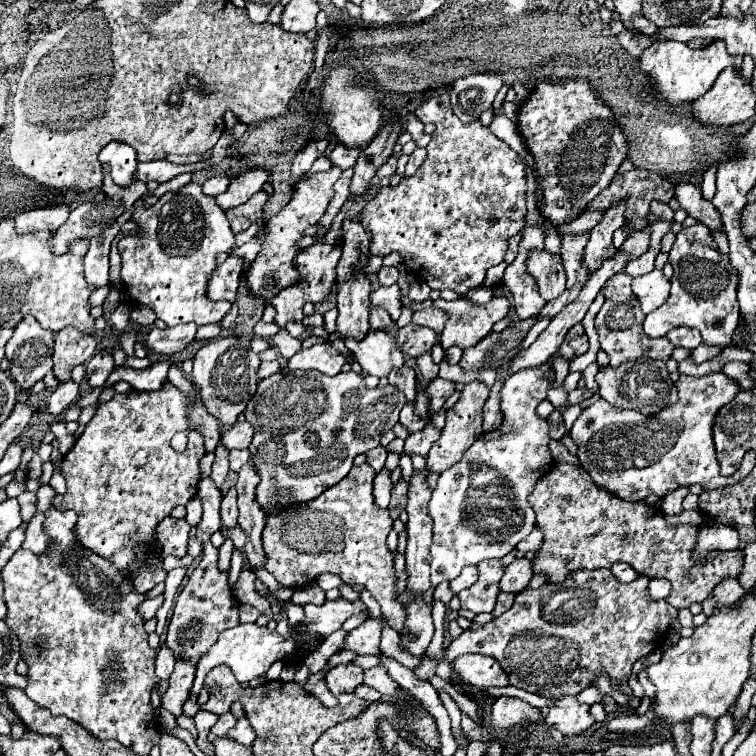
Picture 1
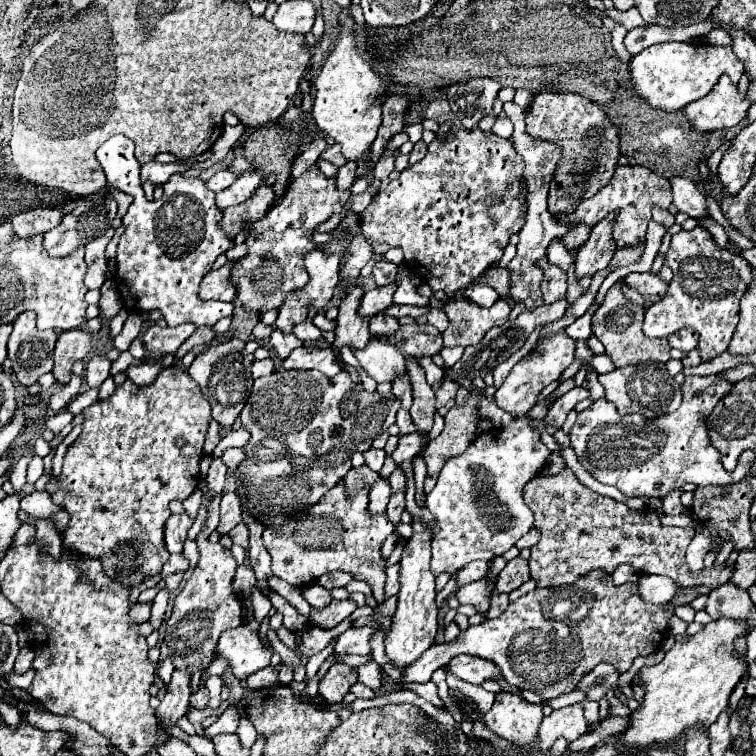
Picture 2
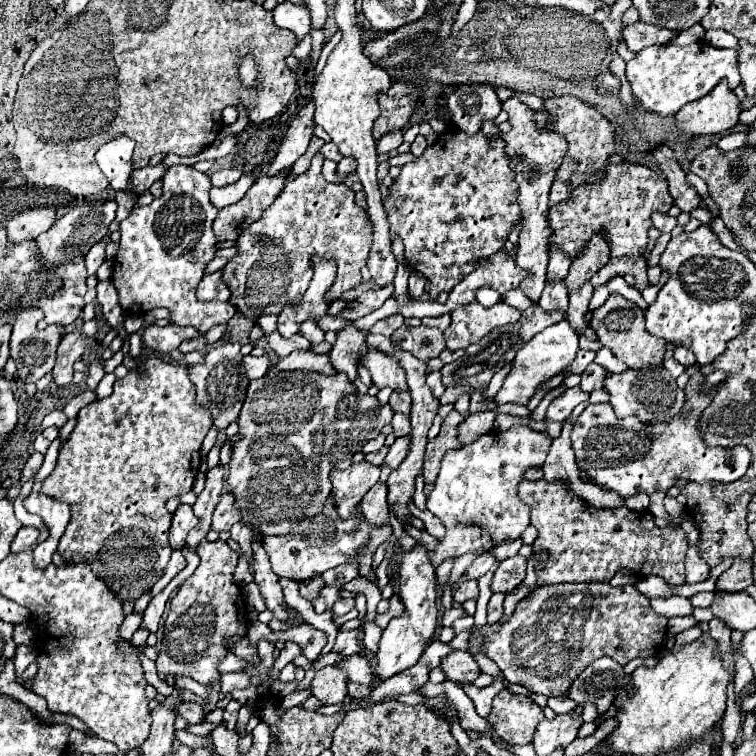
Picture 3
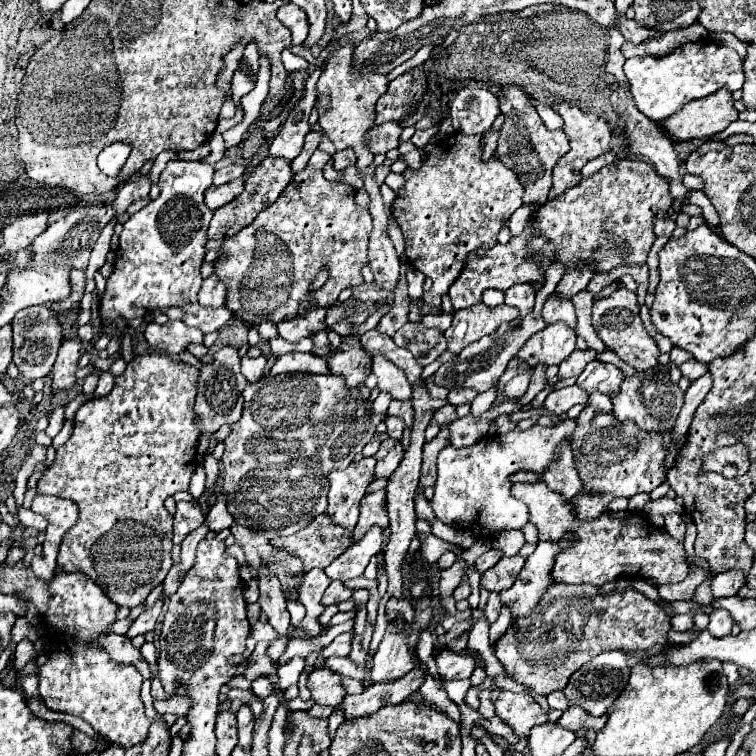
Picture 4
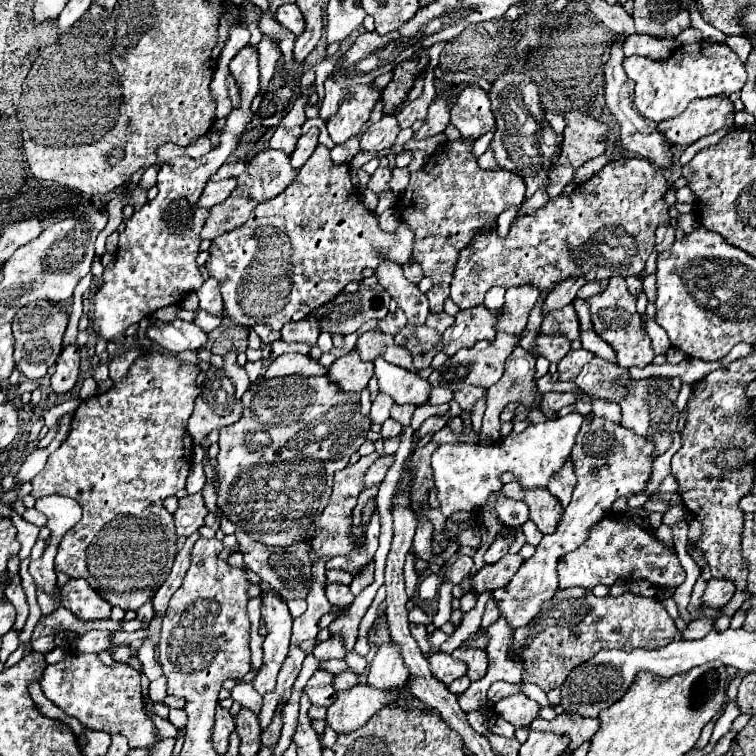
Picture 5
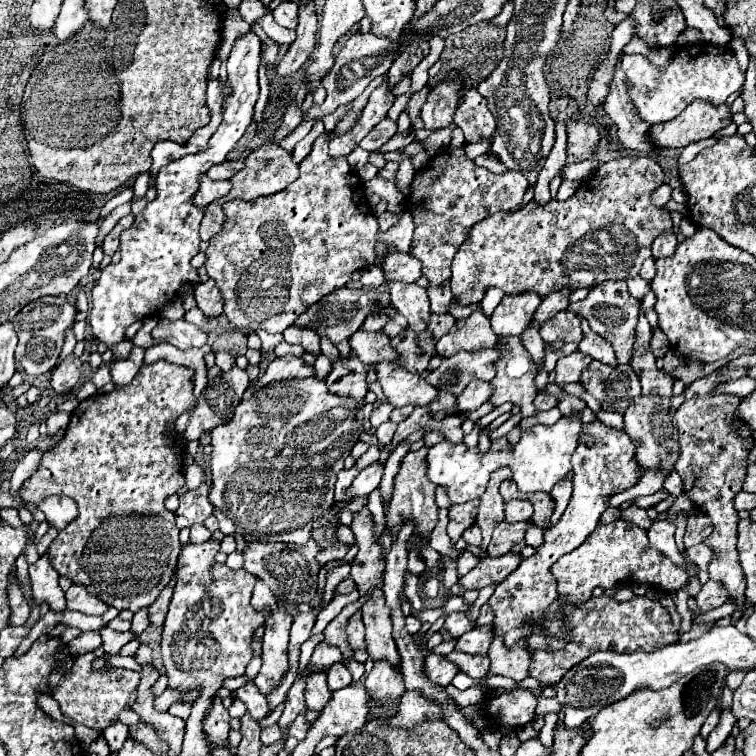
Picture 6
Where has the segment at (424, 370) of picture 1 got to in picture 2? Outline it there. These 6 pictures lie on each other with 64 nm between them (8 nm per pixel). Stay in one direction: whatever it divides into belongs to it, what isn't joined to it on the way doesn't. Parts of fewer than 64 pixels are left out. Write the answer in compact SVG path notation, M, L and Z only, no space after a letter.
M420 358L420 362L422 362L422 368L426 370L426 382L428 382L434 390L438 390L438 388L440 388L440 384L442 384L444 370L442 370L442 368L438 368L430 358Z

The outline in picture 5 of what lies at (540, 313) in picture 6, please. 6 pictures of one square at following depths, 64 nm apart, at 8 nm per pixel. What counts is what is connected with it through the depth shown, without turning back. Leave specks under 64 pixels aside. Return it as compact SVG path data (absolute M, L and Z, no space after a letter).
M566 278L566 280L562 280L546 296L546 300L542 302L542 316L548 314L548 312L552 312L552 310L560 310L560 308L568 306L574 300L574 296L576 296L576 292L578 292L580 286L584 286L584 280L582 278Z

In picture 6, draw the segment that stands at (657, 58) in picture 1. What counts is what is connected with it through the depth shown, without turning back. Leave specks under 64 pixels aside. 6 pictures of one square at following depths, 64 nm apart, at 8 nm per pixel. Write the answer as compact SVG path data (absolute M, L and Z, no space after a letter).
M696 44L696 54L692 50L680 50L664 72L656 70L656 66L652 66L648 58L640 54L626 54L620 62L620 68L628 78L628 94L638 110L638 116L648 124L672 120L686 108L688 102L694 100L724 104L726 98L738 92L744 84L744 74L738 68L732 48L728 46L716 48L708 44Z

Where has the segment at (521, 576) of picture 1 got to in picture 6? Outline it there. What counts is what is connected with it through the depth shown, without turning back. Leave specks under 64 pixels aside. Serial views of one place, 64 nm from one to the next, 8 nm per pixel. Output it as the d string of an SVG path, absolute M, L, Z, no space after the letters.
M508 552L508 554L504 554L504 556L500 556L500 558L490 558L490 556L486 556L486 558L482 558L480 562L478 562L478 566L476 568L472 568L466 576L460 576L458 578L458 584L462 586L462 588L484 588L484 586L490 586L490 584L498 584L498 582L502 582L510 572L514 572L516 568L518 568L518 564L520 564L522 560L520 560L520 556L518 554L514 554L514 552Z

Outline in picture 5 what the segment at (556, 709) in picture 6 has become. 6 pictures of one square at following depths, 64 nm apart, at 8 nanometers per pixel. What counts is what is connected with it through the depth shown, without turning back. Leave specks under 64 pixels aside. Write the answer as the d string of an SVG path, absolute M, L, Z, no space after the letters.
M524 684L524 686L522 686L522 692L526 692L532 700L536 700L542 708L546 708L546 706L552 706L552 708L554 708L554 704L550 704L550 702L548 702L546 692L544 692L542 688L538 688L536 684Z

